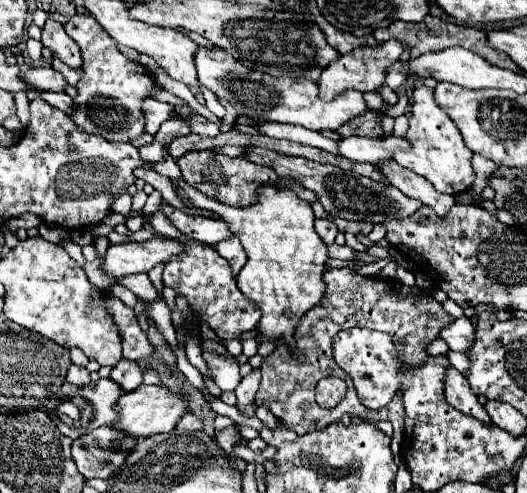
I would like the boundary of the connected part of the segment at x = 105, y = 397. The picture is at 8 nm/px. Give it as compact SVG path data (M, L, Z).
M99 378L95 384L89 386L73 386L65 382L61 390L69 390L71 396L81 396L93 406L93 418L87 426L87 430L95 430L101 426L109 426L117 422L117 398L121 398L121 386L113 382L111 378Z

